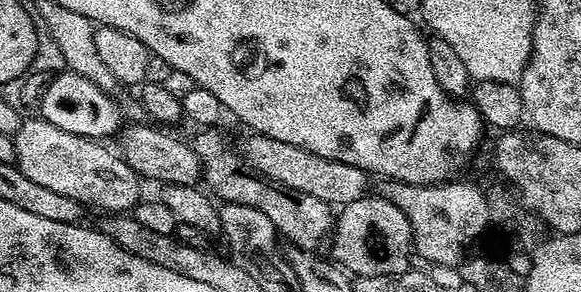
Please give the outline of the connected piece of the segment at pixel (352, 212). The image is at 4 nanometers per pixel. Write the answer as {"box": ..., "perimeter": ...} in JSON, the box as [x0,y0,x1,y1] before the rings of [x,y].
{"box":[332,193,414,276],"perimeter":[[[367,193],[361,199],[345,204],[337,212],[332,228],[334,239],[333,262],[351,276],[402,275],[411,270],[414,231],[408,217],[392,201],[377,193]]]}

